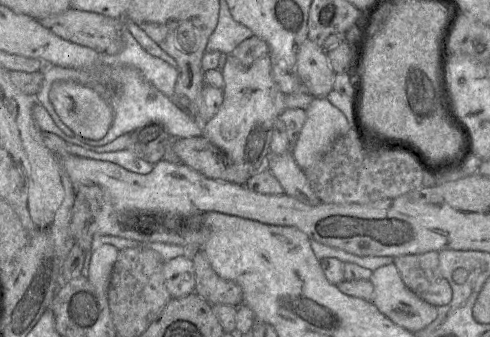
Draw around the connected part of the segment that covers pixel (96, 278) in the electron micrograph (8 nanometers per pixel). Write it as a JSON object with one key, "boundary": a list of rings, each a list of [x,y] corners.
{"boundary":[[[103,244],[92,251],[88,280],[100,295],[106,295],[109,287],[113,266],[119,250],[111,244]]]}

